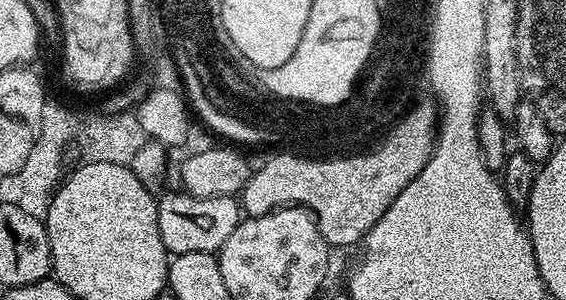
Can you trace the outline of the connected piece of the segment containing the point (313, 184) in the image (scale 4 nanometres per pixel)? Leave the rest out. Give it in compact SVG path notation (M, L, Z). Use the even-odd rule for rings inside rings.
M433 100L422 101L419 105L411 104L402 118L402 129L390 137L390 145L382 149L382 153L374 153L374 157L362 157L356 155L329 156L325 159L315 159L313 157L297 156L293 152L281 151L275 157L270 157L262 166L255 168L246 180L246 186L240 194L240 205L249 216L259 217L265 213L271 213L273 209L283 207L305 207L314 214L318 230L324 235L327 245L337 247L337 245L357 246L363 240L374 224L388 211L388 207L424 171L424 163L434 150L434 142L438 139L438 127L440 124L440 109Z

